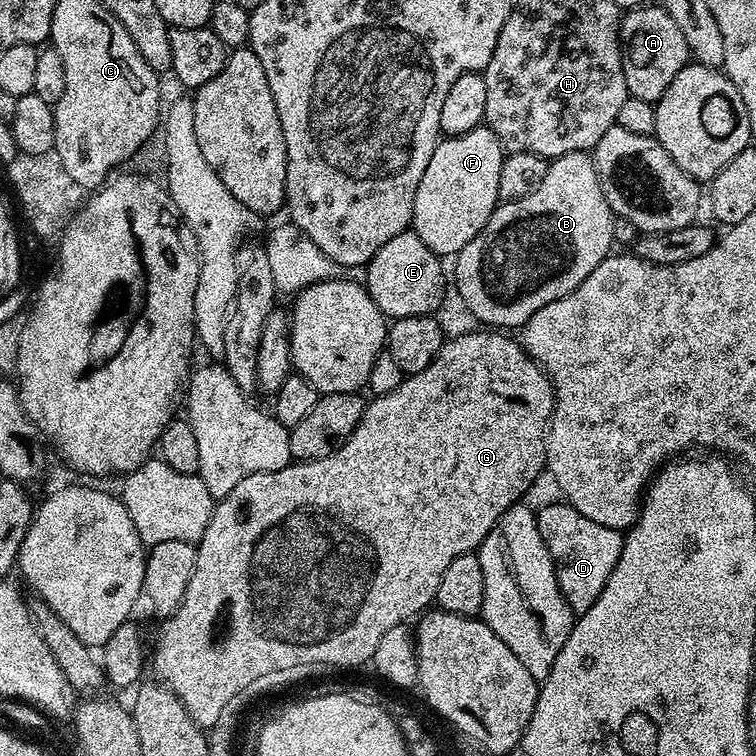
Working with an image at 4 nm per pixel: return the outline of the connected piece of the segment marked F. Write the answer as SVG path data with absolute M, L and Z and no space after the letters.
M486 126L461 136L449 136L437 144L434 154L430 154L426 174L418 182L410 225L431 252L441 258L455 257L486 226L490 214L501 203L498 174L502 174L505 155L498 138Z

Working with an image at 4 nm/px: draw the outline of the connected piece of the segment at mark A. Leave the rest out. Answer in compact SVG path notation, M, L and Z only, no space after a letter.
M663 6L630 8L620 18L620 47L624 58L624 77L628 95L655 104L666 94L670 82L690 63L690 53L678 22Z

